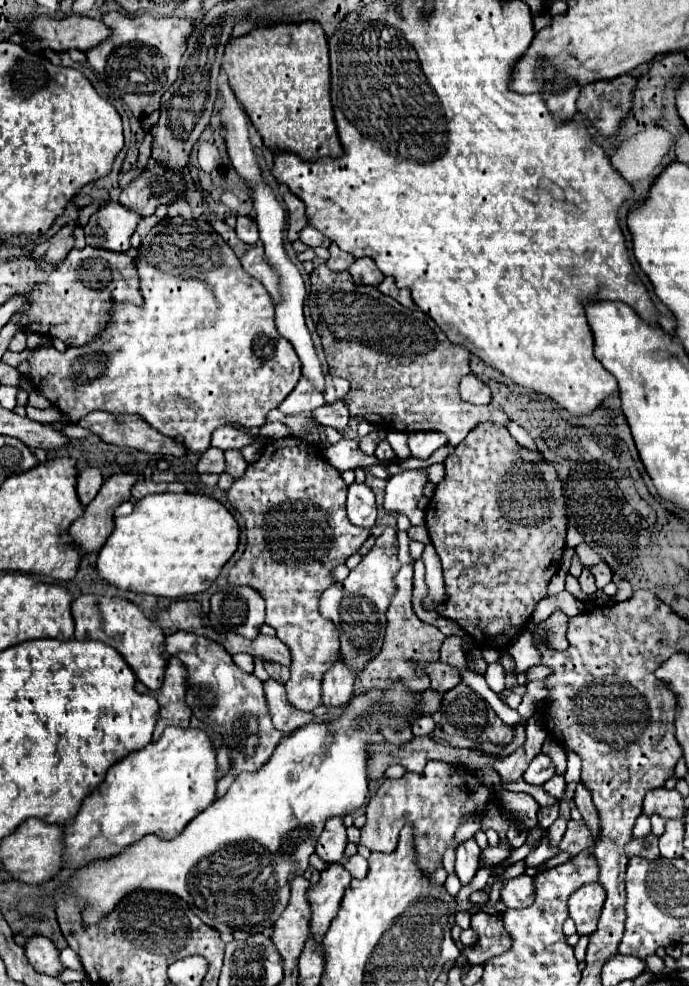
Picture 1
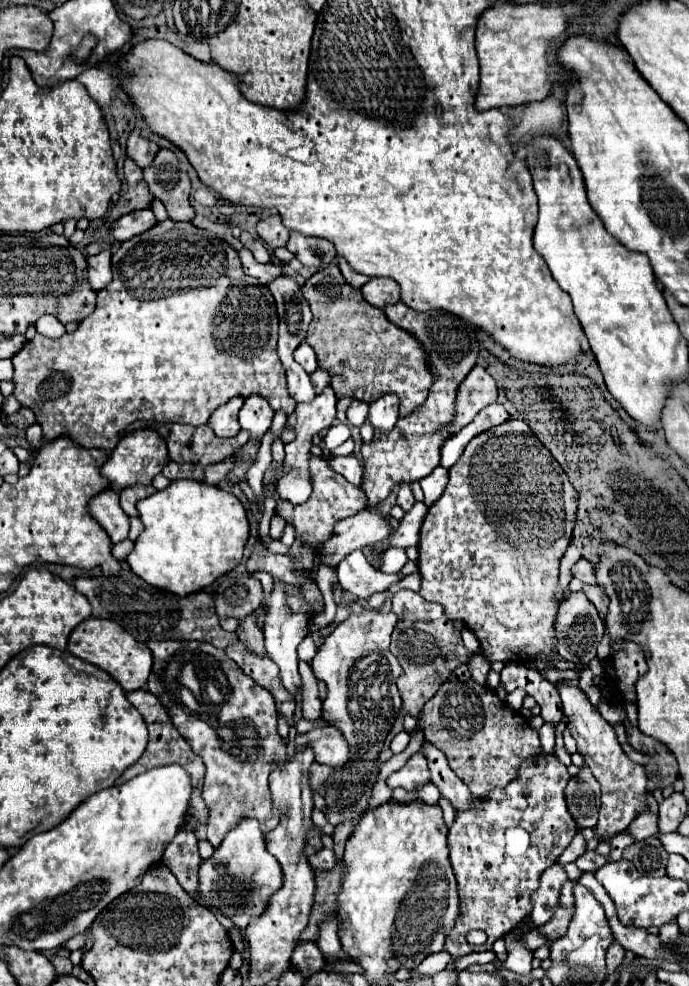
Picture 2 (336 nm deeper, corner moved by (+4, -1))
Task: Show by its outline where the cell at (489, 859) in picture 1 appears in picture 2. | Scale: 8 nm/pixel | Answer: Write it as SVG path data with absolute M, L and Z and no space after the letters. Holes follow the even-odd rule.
M538 755L538 759L520 769L518 779L508 783L504 789L494 789L488 797L478 799L478 807L468 813L458 813L454 825L448 833L450 847L450 863L458 881L458 897L460 897L460 917L452 933L446 937L444 949L456 959L474 951L488 951L492 943L514 929L516 923L528 919L530 915L530 893L538 887L538 879L542 871L556 863L558 855L570 845L578 827L572 823L572 815L568 815L568 807L564 803L564 787L570 775L566 767L554 755ZM480 929L488 935L484 945L470 945L466 941L468 931Z

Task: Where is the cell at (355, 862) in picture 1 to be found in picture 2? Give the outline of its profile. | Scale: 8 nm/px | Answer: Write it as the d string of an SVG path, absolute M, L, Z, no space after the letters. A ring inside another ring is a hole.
M323 848L314 857L309 857L309 863L314 867L324 867L325 870L331 870L336 867L336 855L332 849Z

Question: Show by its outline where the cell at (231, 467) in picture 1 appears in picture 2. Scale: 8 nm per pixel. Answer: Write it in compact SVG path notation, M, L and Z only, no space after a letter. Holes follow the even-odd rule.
M252 395L244 401L244 407L240 409L240 427L250 433L250 439L260 441L268 431L272 417L272 407L260 395Z

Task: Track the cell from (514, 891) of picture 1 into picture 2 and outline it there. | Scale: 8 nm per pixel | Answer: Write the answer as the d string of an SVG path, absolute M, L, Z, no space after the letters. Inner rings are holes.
M552 865L544 875L540 875L540 887L536 889L536 895L532 895L532 915L530 921L538 927L544 925L558 907L558 897L562 883L566 881L566 873L562 865Z

